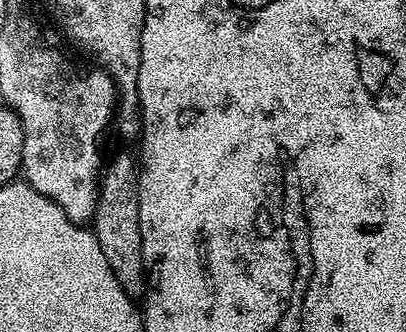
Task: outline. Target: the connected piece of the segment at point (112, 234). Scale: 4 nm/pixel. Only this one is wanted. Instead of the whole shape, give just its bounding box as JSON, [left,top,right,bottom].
[90,154,146,300]

